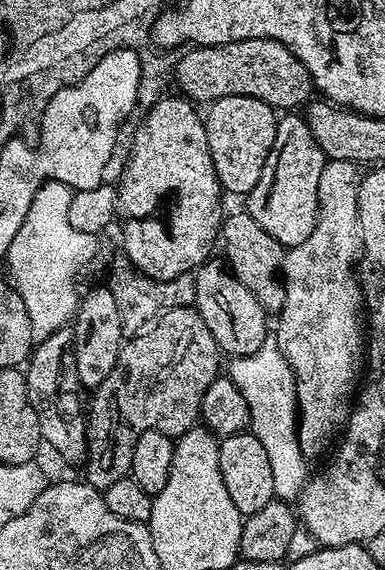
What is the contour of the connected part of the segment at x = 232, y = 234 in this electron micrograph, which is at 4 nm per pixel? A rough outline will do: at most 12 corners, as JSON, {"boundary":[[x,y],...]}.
{"boundary":[[245,211],[223,220],[229,270],[268,313],[285,303],[284,248]]}

